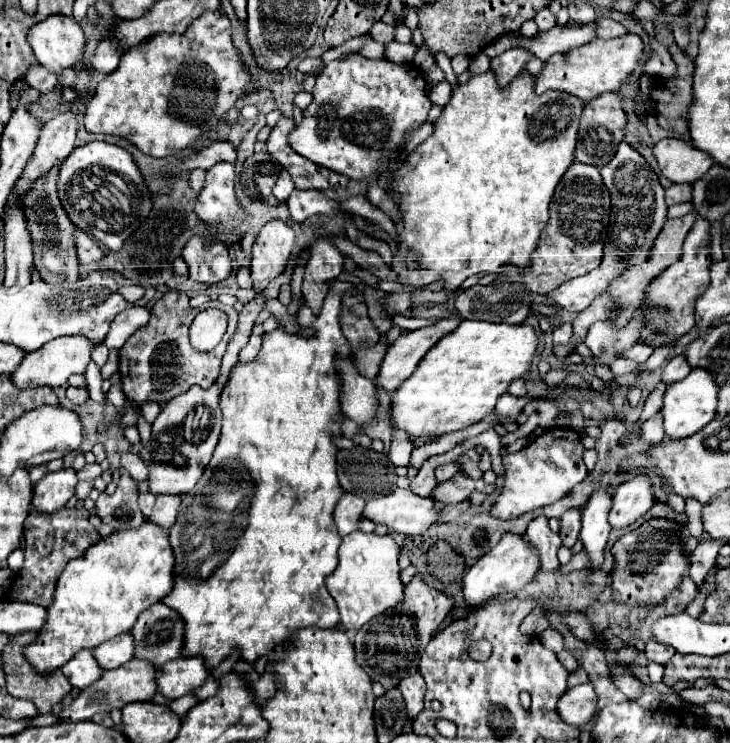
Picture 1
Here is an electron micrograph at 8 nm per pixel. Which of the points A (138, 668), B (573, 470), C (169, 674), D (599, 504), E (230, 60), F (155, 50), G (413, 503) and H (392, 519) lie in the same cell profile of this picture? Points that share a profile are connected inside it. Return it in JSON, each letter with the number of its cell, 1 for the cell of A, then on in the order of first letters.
{"A":1,"B":2,"C":3,"D":4,"E":5,"F":5,"G":6,"H":6}

